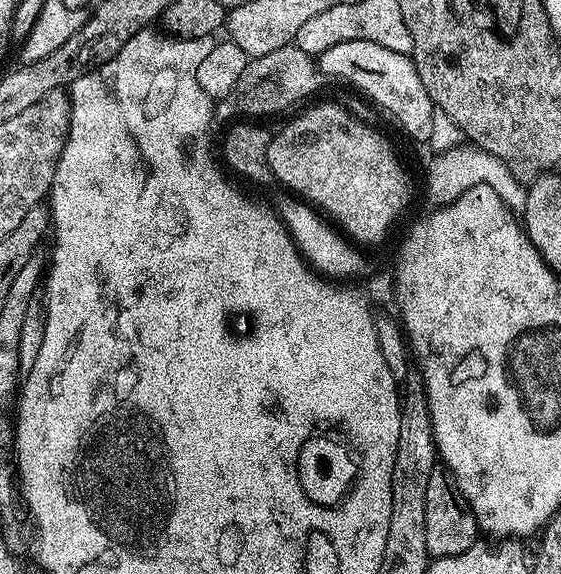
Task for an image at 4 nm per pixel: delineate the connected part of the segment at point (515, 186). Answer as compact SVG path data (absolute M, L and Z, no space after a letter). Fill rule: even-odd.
M462 144L456 150L447 150L439 154L431 162L427 170L427 198L432 207L453 204L462 194L469 192L474 186L488 186L501 196L503 203L511 209L512 214L522 215L527 199L527 186L511 175L509 168L501 160L489 152L476 148L471 144Z

